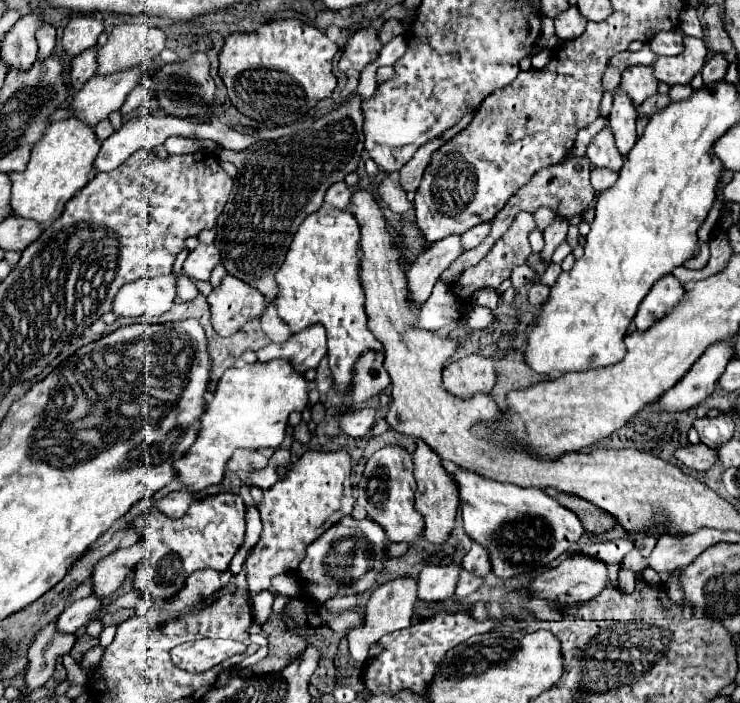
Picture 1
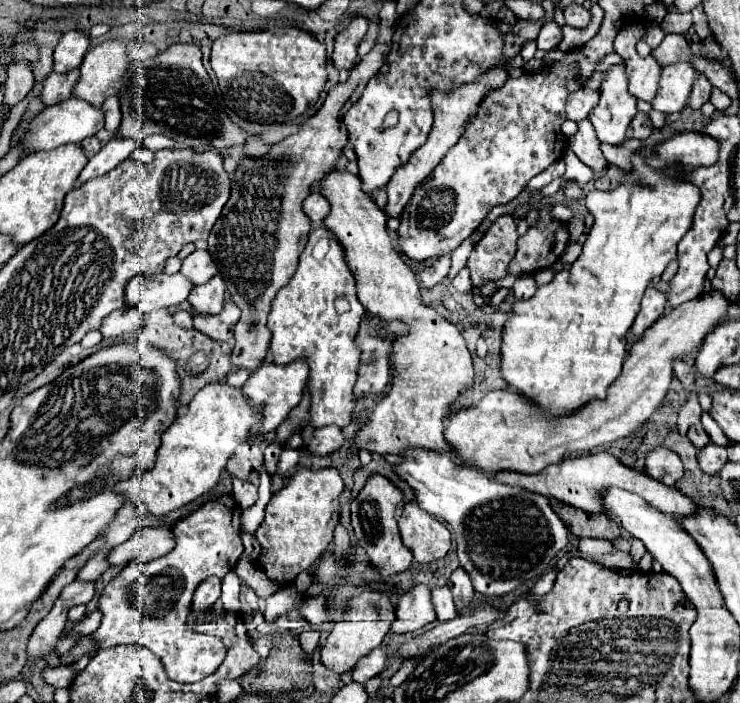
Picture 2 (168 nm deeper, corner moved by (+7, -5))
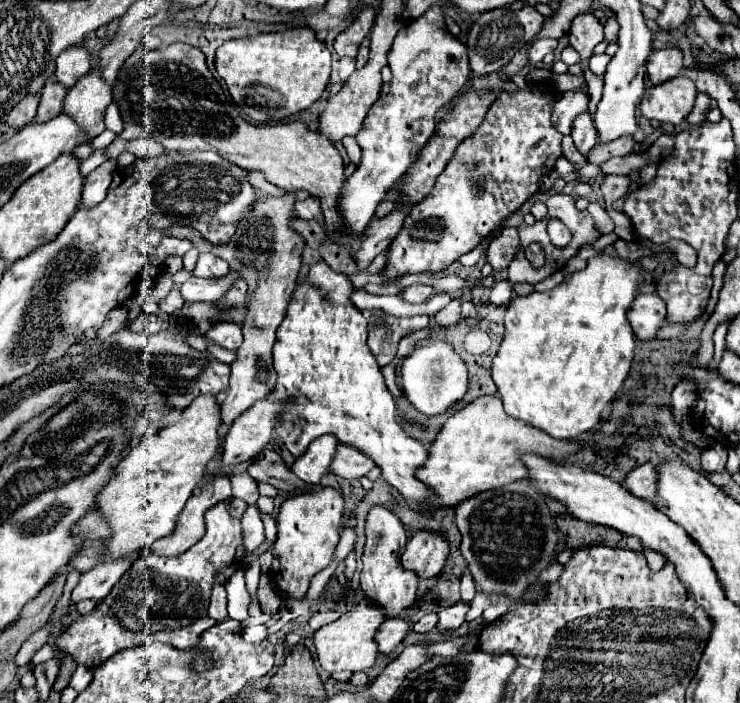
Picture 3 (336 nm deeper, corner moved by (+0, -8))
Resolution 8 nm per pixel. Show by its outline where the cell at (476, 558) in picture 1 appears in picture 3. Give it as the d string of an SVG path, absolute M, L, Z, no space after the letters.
M463 600L457 602L457 604L453 604L453 606L449 606L449 608L445 608L443 612L439 612L439 624L437 624L437 628L443 630L443 632L459 628L461 624L465 624L467 612L469 612L469 604L465 604Z

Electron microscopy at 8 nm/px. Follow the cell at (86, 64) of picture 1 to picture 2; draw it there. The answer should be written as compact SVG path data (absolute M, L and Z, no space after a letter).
M78 69L70 71L70 73L62 73L62 75L60 73L50 73L50 77L42 85L40 101L44 105L56 105L56 103L66 101L72 93L72 87L78 81L78 75L80 75Z

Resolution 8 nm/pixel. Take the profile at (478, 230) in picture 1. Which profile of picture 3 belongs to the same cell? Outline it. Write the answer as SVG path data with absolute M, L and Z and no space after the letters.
M413 284L409 286L405 292L403 292L403 300L407 302L413 302L413 304L419 304L419 302L425 302L433 296L433 286L429 284Z

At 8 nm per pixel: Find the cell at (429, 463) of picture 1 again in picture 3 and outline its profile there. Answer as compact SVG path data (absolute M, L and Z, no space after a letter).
M413 530L407 548L401 556L401 564L415 570L417 576L437 576L449 556L449 540L435 530Z

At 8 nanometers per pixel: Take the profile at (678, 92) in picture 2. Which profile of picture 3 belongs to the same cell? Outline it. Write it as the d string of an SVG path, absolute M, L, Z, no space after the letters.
M679 74L659 86L651 86L641 100L641 114L651 120L679 124L695 104L697 88L689 74Z

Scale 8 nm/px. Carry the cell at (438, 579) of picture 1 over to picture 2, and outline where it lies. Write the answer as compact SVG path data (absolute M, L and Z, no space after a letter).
M424 585L404 593L396 607L396 619L390 625L390 633L410 633L422 629L426 623L436 619L430 591Z

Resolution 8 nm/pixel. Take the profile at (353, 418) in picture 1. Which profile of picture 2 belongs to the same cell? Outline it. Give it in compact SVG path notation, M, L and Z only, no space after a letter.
M328 425L328 427L322 427L322 429L314 429L312 439L306 447L312 455L328 457L328 455L336 453L344 443L346 443L346 437L344 437L342 429Z

